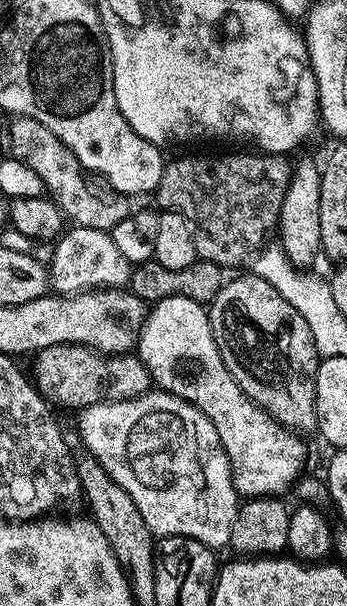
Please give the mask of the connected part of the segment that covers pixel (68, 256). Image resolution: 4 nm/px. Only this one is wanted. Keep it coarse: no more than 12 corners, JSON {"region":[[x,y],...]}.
{"region":[[72,227],[55,242],[57,294],[115,290],[130,263],[111,232]]}

